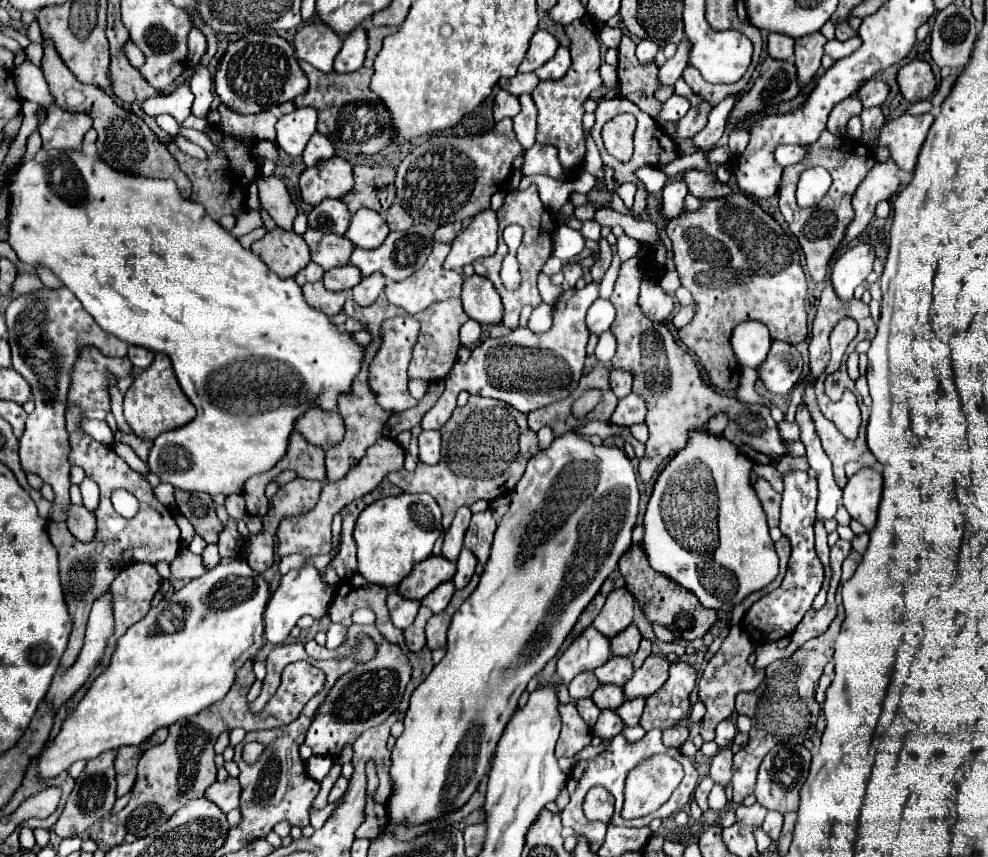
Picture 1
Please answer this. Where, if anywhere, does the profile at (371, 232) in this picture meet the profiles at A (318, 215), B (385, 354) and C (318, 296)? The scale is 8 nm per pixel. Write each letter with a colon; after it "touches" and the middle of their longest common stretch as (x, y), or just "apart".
A: touches (349, 224)
B: apart
C: apart

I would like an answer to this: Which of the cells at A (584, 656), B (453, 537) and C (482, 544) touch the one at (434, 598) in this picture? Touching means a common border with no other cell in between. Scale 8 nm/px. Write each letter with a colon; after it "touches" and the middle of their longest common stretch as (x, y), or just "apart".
A: apart
B: apart
C: apart

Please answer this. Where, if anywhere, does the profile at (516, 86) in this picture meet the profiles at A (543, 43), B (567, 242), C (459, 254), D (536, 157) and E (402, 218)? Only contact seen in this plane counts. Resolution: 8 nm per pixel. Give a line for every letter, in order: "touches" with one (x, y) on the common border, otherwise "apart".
A: touches (525, 72)
B: apart
C: apart
D: apart
E: apart

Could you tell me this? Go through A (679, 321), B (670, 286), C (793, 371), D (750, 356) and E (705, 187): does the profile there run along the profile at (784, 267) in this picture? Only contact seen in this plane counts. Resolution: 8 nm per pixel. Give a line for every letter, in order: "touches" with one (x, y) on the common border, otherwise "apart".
A: touches (691, 317)
B: touches (678, 276)
C: touches (784, 340)
D: touches (741, 323)
E: touches (716, 197)

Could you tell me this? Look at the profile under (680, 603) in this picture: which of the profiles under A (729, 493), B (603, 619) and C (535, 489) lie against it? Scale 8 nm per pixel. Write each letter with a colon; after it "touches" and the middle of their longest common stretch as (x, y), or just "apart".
A: touches (675, 581)
B: touches (629, 591)
C: touches (621, 555)

